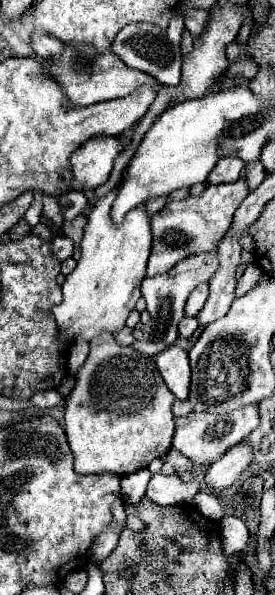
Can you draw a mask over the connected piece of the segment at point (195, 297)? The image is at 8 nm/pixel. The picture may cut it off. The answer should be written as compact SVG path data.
M201 283L199 287L195 287L195 291L189 295L187 305L185 305L185 317L197 317L197 313L203 309L205 301L209 295L209 285Z

